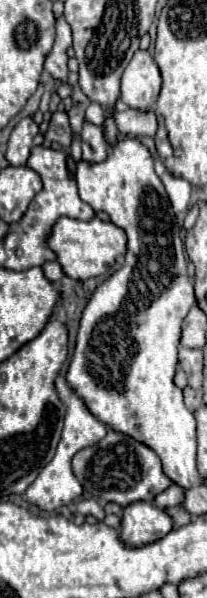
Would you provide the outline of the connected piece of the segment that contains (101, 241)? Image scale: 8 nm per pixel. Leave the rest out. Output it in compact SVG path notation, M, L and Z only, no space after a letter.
M60 217L50 233L48 233L48 249L56 253L56 261L60 263L64 275L72 279L90 279L102 275L114 261L116 255L122 257L126 251L126 235L114 223L104 223L98 217L92 221L76 221L70 217Z

